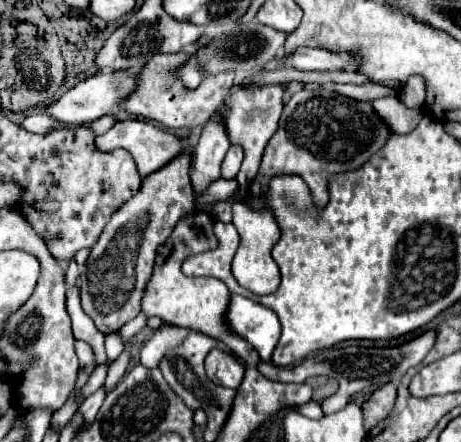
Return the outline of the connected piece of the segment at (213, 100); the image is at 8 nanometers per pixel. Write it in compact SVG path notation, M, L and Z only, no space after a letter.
M157 52L151 60L147 60L135 72L133 92L127 94L125 100L117 108L125 110L129 114L159 122L167 128L189 128L189 130L193 130L197 126L201 128L211 118L215 108L219 108L219 104L223 104L227 100L227 96L235 84L235 72L209 74L209 72L201 70L201 74L203 74L201 84L191 90L179 78L179 70L191 60L191 56L193 56L191 52L177 52L177 54Z

